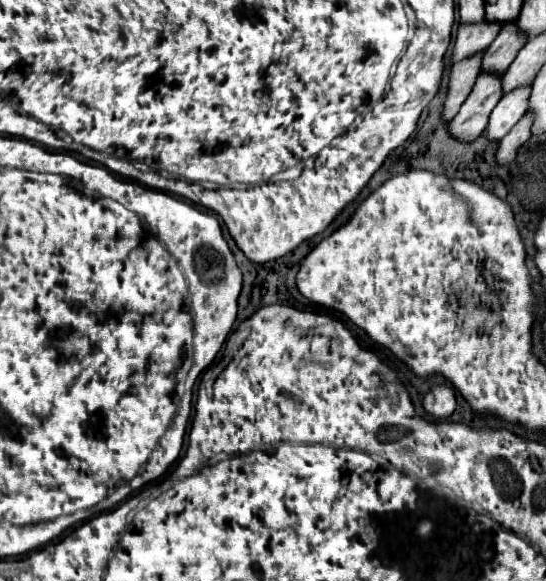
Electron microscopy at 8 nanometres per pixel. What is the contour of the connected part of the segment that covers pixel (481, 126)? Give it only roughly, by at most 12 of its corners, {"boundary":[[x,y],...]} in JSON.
{"boundary":[[479,75],[447,127],[465,143],[485,133],[501,77]]}

